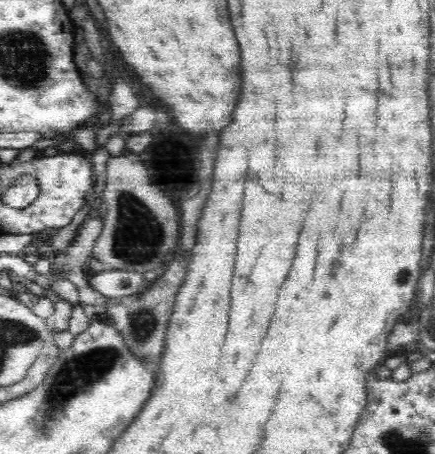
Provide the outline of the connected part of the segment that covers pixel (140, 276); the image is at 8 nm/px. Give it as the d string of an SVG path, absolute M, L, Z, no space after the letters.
M106 268L92 277L92 280L90 280L90 288L94 288L96 292L110 299L120 299L122 296L130 296L138 293L140 286L146 283L144 273Z

